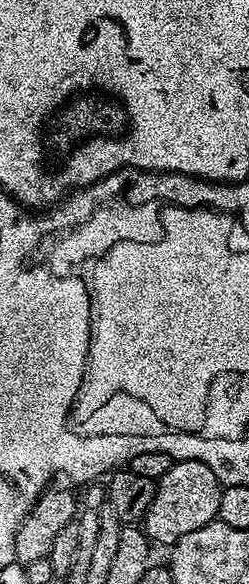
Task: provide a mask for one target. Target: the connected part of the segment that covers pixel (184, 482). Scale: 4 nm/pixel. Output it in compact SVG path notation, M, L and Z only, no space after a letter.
M200 461L171 463L170 469L157 481L154 500L144 517L146 535L155 545L177 544L184 534L200 530L200 526L211 523L217 517L222 489L216 475Z

